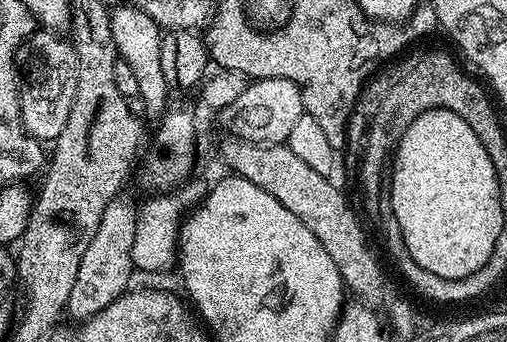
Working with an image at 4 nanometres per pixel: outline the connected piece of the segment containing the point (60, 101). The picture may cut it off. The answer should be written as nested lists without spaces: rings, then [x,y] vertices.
[[[39,28],[32,37],[35,51],[46,64],[46,90],[39,101],[22,101],[22,126],[31,137],[43,143],[53,143],[60,131],[64,131],[64,123],[68,123],[68,111],[72,111],[72,99],[76,95],[76,51],[73,44],[62,36],[61,32],[53,29]]]

